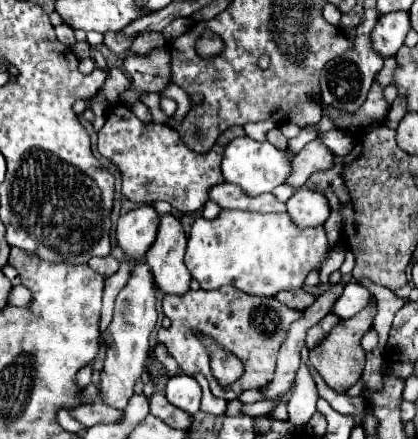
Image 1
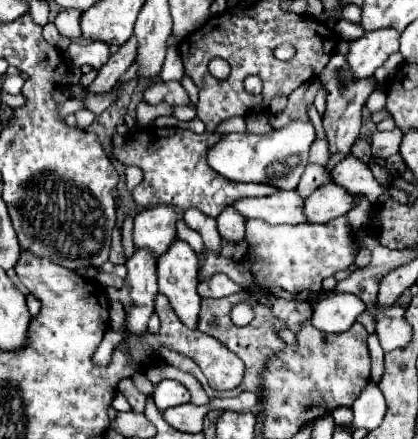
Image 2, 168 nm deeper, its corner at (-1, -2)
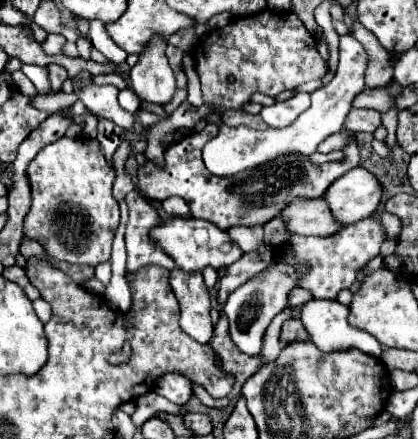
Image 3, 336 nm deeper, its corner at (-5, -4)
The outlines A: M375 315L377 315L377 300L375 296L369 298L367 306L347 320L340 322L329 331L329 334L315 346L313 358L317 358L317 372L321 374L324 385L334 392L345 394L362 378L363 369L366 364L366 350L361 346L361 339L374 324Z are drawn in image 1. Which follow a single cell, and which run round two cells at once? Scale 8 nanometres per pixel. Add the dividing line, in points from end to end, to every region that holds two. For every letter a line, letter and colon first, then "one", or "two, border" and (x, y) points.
A: one

